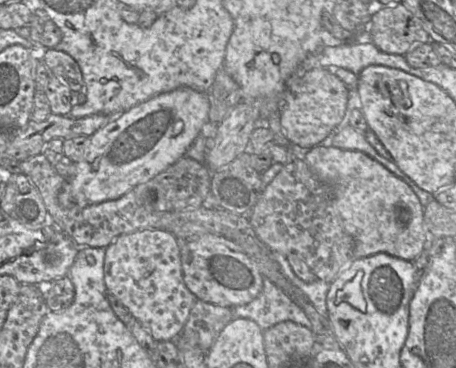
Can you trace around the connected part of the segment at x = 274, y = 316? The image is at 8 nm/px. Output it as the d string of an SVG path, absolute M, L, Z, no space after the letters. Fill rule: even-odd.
M268 277L262 278L262 290L254 300L244 305L229 307L235 318L251 319L262 330L283 321L292 321L311 329L311 322L304 310Z

